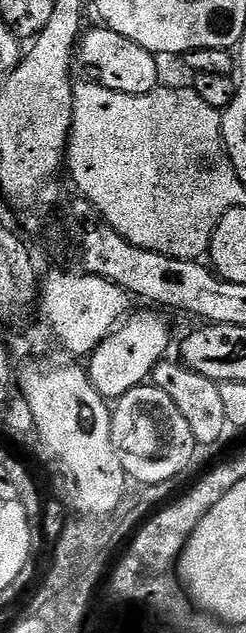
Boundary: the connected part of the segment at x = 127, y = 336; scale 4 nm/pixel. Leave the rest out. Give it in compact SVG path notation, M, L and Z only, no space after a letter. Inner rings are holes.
M144 310L148 311L140 311L137 315L135 315L135 313L129 314L127 318L117 326L116 330L111 331L110 334L97 345L95 351L87 356L86 370L88 376L94 385L94 389L98 389L98 393L103 399L117 401L135 387L138 387L141 384L147 384L150 376L157 370L157 368L159 368L162 360L167 356L164 354L167 353L168 346L172 343L172 335L168 332L168 323L162 316L160 316L163 314L161 314L159 310Z

